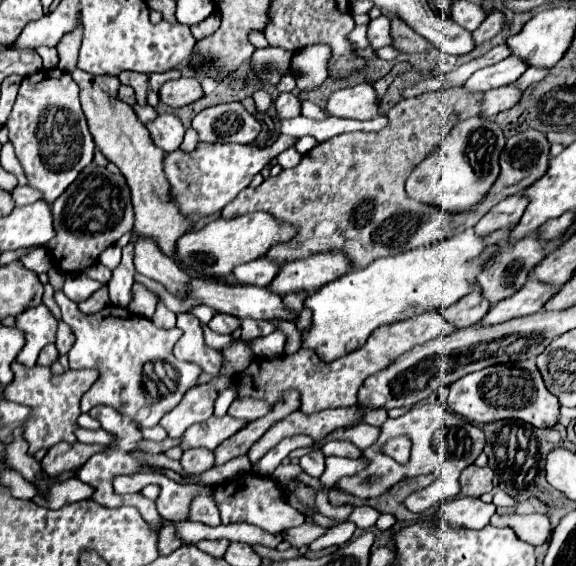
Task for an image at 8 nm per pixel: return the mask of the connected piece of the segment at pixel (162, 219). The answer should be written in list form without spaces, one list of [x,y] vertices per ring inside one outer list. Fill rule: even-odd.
[[[72,70],[72,80],[80,88],[80,104],[88,120],[90,134],[98,150],[108,158],[108,162],[116,164],[124,174],[130,192],[132,204],[136,212],[134,232],[142,238],[154,240],[162,254],[176,260],[176,242],[194,228],[194,224],[180,212],[178,204],[170,196],[170,184],[164,174],[164,158],[166,154],[156,148],[148,136],[146,126],[138,120],[132,106],[118,100],[120,82],[114,76],[88,76],[88,72]]]

